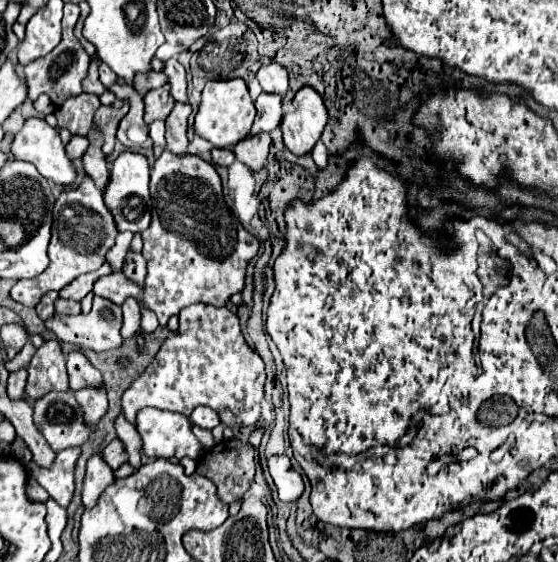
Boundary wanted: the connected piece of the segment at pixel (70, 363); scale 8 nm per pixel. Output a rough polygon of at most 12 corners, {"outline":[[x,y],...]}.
{"outline":[[79,351],[67,355],[71,389],[101,387],[101,373]]}

